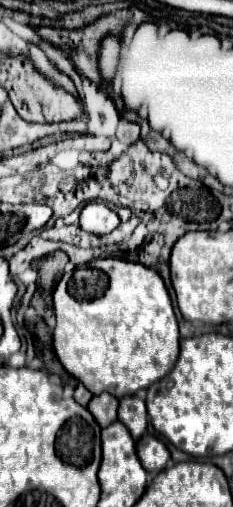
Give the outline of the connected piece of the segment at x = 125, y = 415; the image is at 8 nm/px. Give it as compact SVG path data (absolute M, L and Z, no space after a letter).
M126 396L120 398L118 406L118 420L128 428L130 436L138 440L146 426L148 426L148 414L146 414L146 404L138 396Z

